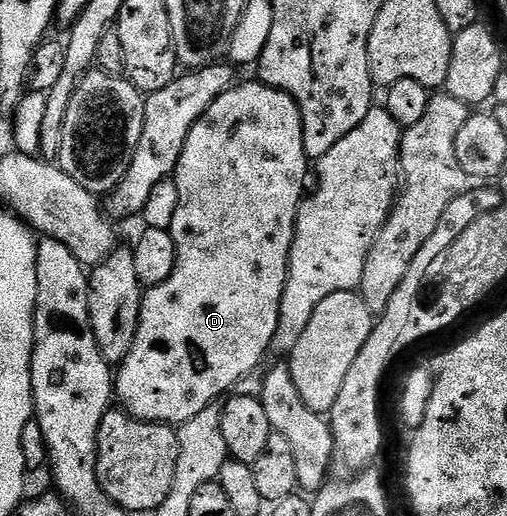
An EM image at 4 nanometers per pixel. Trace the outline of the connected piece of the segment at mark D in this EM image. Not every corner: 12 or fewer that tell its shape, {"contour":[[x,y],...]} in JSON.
{"contour":[[255,78],[189,130],[113,380],[178,426],[269,356],[309,161]]}

